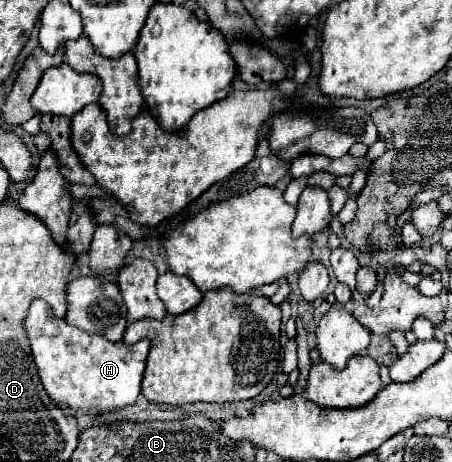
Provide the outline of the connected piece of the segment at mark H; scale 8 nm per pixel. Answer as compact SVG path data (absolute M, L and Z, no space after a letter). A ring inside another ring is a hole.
M40 298L32 302L26 316L26 330L40 380L54 402L68 404L74 414L78 412L112 412L122 406L134 404L140 394L140 380L150 350L150 340L136 344L110 342L100 334L86 334L68 326L64 318L56 318Z

